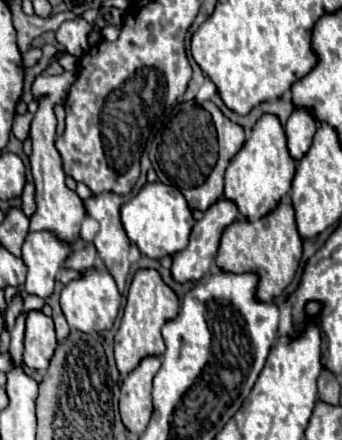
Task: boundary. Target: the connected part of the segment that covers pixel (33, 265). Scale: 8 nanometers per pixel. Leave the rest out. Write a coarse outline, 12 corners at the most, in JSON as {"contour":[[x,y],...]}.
{"contour":[[52,232],[28,234],[26,292],[50,298],[72,244]]}

